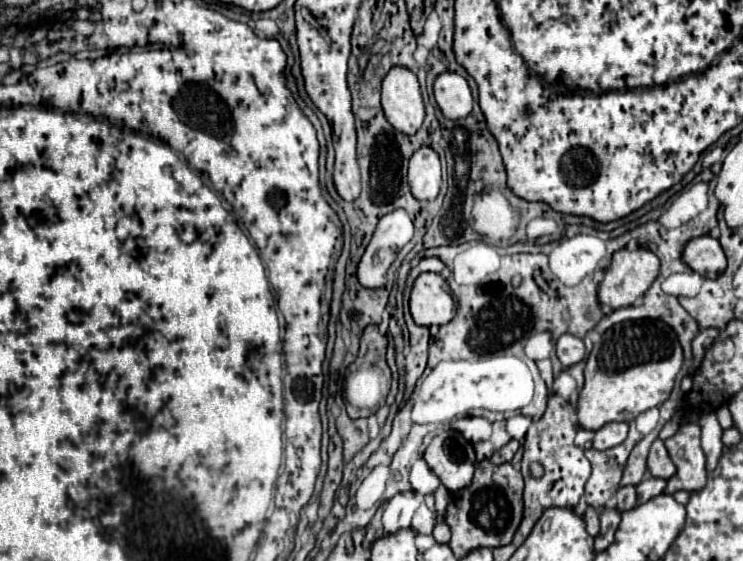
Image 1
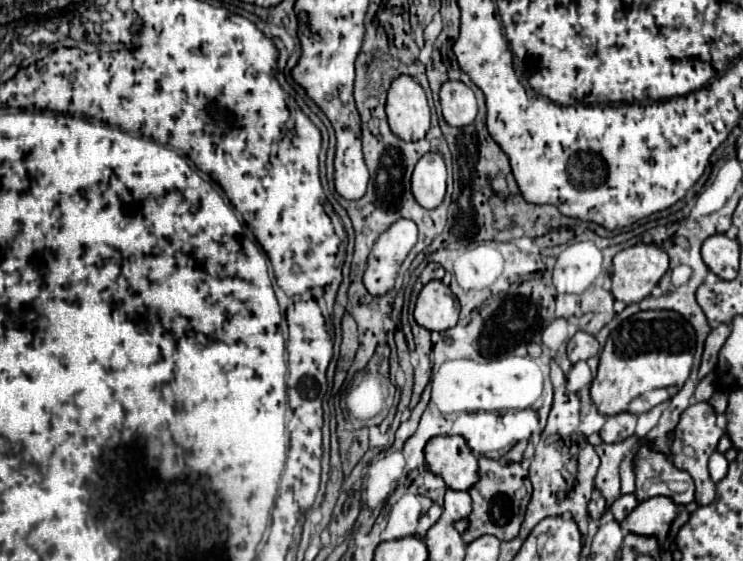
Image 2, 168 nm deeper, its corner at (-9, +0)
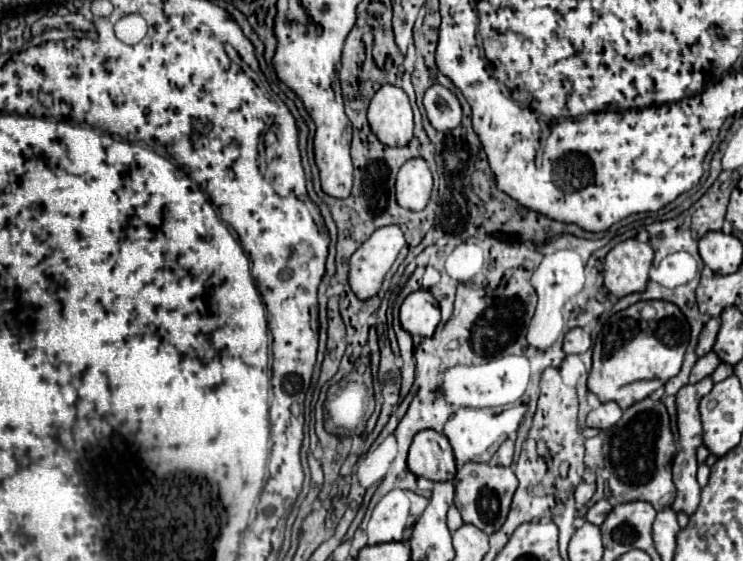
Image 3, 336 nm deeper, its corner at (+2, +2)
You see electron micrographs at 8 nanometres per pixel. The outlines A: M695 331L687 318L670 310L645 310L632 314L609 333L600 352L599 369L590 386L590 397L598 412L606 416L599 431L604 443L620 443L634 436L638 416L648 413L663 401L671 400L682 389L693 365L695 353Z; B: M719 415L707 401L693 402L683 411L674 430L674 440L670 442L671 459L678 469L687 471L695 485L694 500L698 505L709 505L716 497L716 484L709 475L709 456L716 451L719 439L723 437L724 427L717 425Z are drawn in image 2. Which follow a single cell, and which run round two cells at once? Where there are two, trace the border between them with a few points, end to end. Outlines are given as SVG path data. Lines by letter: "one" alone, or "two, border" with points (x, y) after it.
A: two, border (606, 416), (623, 410), (632, 412), (637, 416)
B: one

